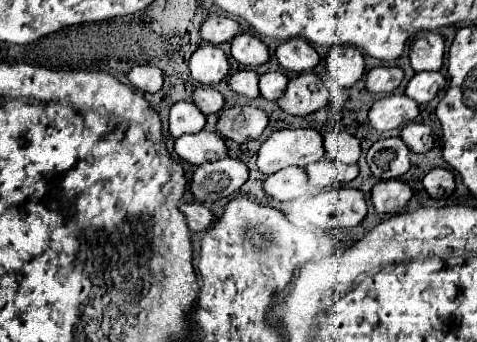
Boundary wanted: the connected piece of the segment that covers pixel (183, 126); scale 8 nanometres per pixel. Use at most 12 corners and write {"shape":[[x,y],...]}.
{"shape":[[193,102],[171,106],[173,138],[197,134],[205,126],[203,112]]}

